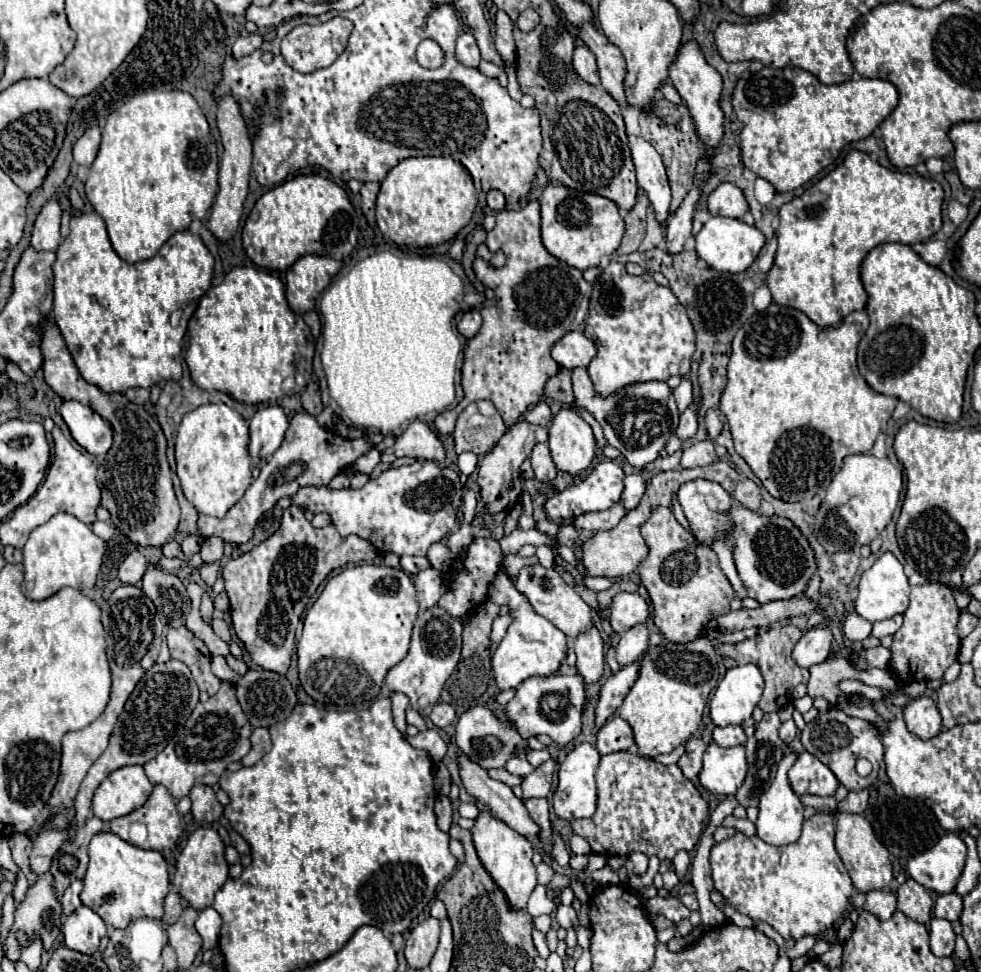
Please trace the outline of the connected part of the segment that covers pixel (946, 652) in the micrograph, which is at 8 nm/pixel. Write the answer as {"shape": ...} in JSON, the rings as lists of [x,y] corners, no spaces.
{"shape":[[[925,583],[911,589],[911,603],[903,613],[903,625],[895,633],[891,645],[891,669],[899,681],[925,681],[943,679],[945,669],[957,661],[959,653],[959,633],[957,617],[959,607],[953,599],[953,589],[945,583]]]}

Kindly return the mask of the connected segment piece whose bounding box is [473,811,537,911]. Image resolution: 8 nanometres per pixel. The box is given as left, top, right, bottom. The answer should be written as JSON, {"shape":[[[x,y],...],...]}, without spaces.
{"shape":[[[487,811],[479,813],[479,817],[475,819],[473,843],[475,843],[481,865],[493,877],[497,887],[505,893],[505,899],[507,899],[509,907],[513,911],[521,911],[521,909],[525,911],[527,909],[527,899],[537,885],[535,865],[531,863],[531,857],[533,857],[531,843],[523,835],[513,831],[507,823],[499,821],[499,819],[493,819]]]}

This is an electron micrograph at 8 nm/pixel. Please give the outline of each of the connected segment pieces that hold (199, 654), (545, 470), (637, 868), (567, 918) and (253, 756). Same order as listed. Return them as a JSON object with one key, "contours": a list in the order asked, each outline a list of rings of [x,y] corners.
{"contours":[[[[185,625],[177,629],[169,629],[167,633],[167,645],[171,651],[171,659],[183,661],[189,669],[191,675],[199,687],[199,701],[207,701],[213,697],[221,685],[221,679],[211,673],[211,653],[205,645],[205,653],[199,649],[195,641],[195,633],[191,633]]],[[[537,443],[533,447],[533,453],[531,453],[531,463],[533,463],[533,471],[535,471],[535,479],[537,481],[551,481],[555,479],[557,475],[557,469],[555,469],[555,463],[551,459],[551,453],[549,453],[549,445],[547,443]]],[[[629,853],[627,861],[633,865],[633,871],[637,875],[643,875],[647,871],[647,855],[643,855],[643,853]]],[[[557,905],[557,911],[555,911],[555,921],[563,927],[563,929],[569,929],[569,927],[579,927],[579,921],[577,921],[577,913],[572,906]]],[[[263,727],[253,729],[253,733],[251,733],[251,751],[243,757],[243,765],[245,765],[245,767],[255,765],[265,753],[269,753],[269,749],[271,749],[269,731],[263,729]]]]}

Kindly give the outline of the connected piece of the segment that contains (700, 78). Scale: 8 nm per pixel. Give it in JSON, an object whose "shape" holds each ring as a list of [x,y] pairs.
{"shape":[[[687,41],[679,47],[675,61],[669,65],[669,79],[671,79],[673,87],[679,91],[679,95],[685,99],[685,103],[689,105],[691,117],[697,127],[697,135],[705,143],[705,147],[719,145],[719,141],[723,137],[723,111],[719,107],[721,75],[705,61],[697,41]]]}

